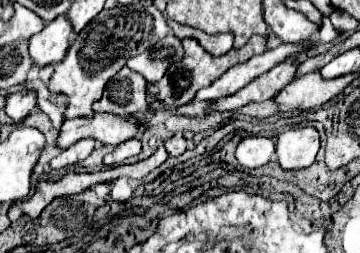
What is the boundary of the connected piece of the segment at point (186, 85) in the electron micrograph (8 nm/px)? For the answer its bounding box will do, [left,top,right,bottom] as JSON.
[147,35,269,105]

